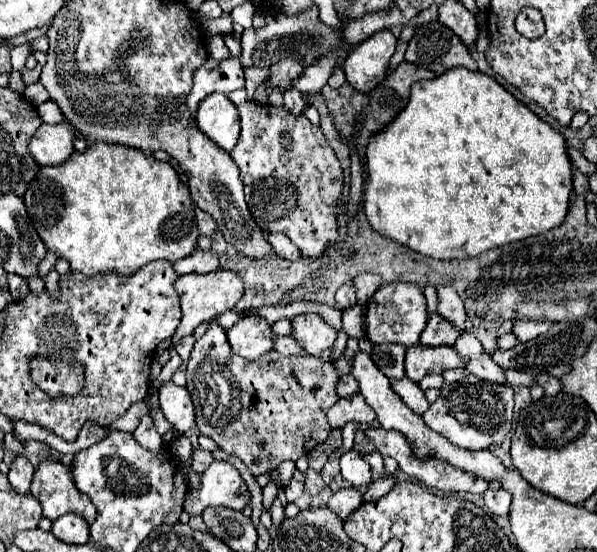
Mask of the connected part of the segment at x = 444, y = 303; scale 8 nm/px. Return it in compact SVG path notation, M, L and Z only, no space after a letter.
M441 285L437 287L437 313L441 317L445 317L447 321L455 323L461 333L465 331L465 309L463 309L463 301L459 299L457 291L451 285Z

